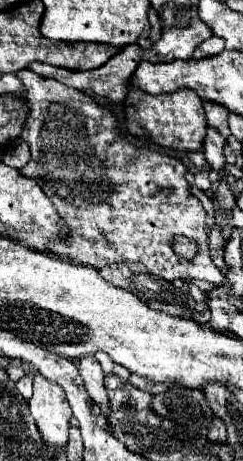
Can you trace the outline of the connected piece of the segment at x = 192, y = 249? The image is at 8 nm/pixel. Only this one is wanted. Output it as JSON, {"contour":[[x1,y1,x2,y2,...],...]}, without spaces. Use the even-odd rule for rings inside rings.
{"contour":[[175,235,173,241,171,241,171,245,173,245,175,255,179,255,179,257,183,257,183,259,189,259,189,261,193,261,195,255,199,253,199,245,197,245,195,241,187,239,187,237,179,237,179,235]]}

